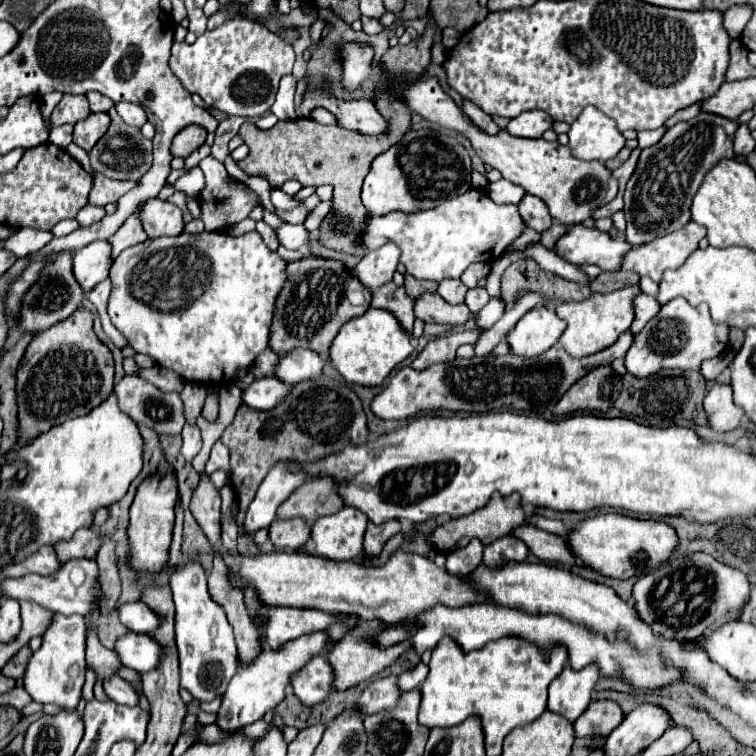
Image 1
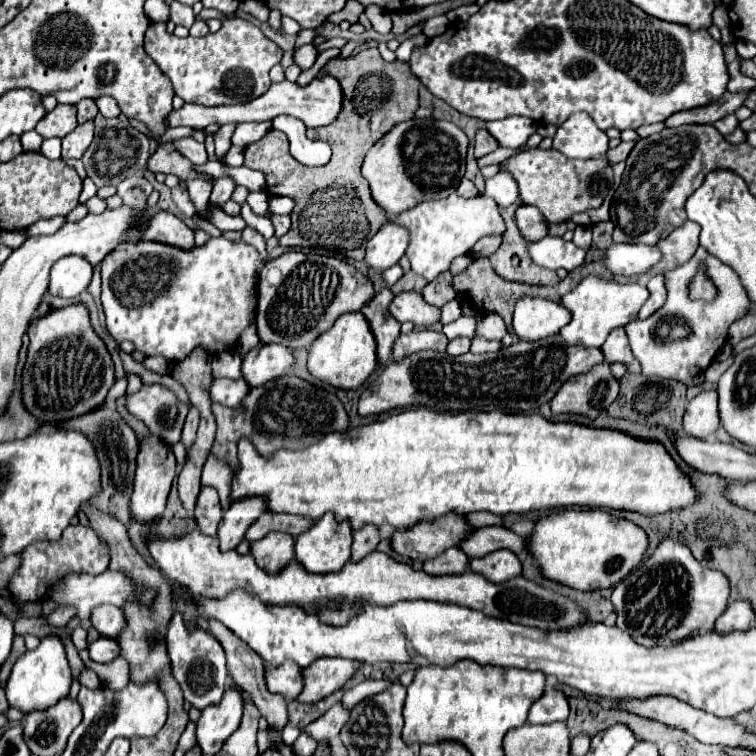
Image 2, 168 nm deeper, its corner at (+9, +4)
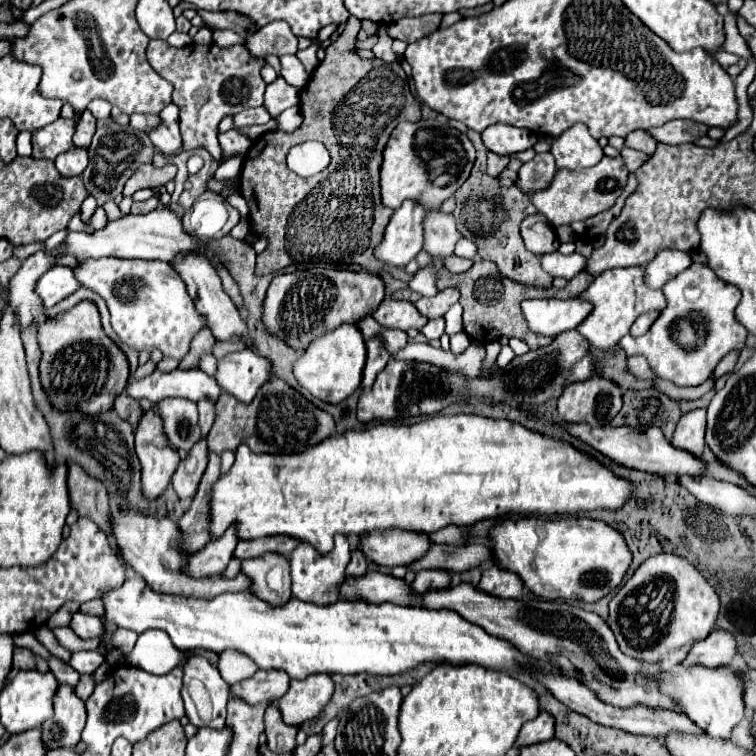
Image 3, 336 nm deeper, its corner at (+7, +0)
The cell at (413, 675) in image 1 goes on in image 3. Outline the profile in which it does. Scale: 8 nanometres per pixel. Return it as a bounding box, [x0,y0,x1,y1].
[322,718,338,748]

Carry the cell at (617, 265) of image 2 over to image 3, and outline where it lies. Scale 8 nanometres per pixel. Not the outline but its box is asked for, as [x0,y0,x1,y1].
[646,250,692,288]

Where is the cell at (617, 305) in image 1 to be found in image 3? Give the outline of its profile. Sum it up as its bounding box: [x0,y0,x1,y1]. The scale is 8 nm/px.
[576,266,666,348]

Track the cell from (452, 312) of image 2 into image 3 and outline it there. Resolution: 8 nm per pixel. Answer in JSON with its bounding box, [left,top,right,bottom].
[420,318,444,340]

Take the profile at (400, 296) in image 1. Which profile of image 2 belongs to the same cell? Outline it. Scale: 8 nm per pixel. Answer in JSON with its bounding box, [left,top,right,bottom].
[362,288,400,364]

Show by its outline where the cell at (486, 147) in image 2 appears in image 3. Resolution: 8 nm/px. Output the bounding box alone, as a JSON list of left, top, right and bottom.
[488,152,510,178]

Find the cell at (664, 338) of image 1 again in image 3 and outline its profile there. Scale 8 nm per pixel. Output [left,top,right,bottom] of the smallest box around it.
[620,262,748,386]

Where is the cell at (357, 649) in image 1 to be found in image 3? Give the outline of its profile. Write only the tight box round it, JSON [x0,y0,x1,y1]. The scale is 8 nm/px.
[278,674,334,726]

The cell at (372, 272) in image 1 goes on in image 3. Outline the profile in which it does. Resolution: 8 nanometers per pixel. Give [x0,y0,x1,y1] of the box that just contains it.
[376,200,426,266]

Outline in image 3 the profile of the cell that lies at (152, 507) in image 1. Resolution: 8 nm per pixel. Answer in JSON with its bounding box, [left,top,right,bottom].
[136,408,180,500]

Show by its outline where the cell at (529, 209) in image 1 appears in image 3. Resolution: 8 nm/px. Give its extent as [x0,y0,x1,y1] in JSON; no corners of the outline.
[520,214,558,256]

